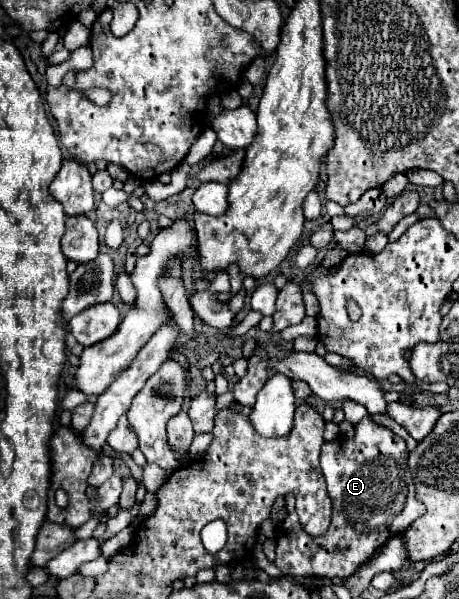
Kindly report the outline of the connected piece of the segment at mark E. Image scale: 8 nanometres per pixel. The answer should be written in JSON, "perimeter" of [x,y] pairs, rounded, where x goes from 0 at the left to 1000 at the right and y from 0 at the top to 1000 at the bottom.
{"perimeter":[[[797,693],[776,710],[776,726],[767,736],[754,736],[749,730],[736,730],[732,736],[706,740],[697,756],[697,783],[706,790],[706,800],[715,803],[715,826],[723,833],[723,873],[719,883],[697,893],[680,896],[671,893],[645,860],[645,850],[632,846],[636,836],[623,836],[627,863],[610,876],[610,893],[601,907],[601,947],[614,953],[614,960],[632,963],[763,963],[789,940],[797,940],[828,910],[837,910],[850,896],[871,893],[885,886],[915,860],[924,860],[924,843],[902,826],[902,806],[898,790],[889,783],[889,750],[876,730],[867,730],[845,713],[815,706],[806,693]]]}

